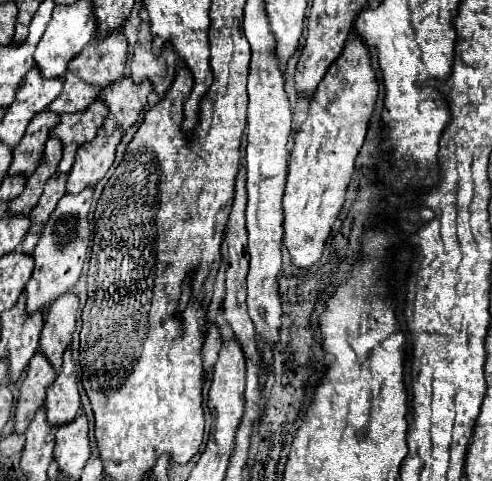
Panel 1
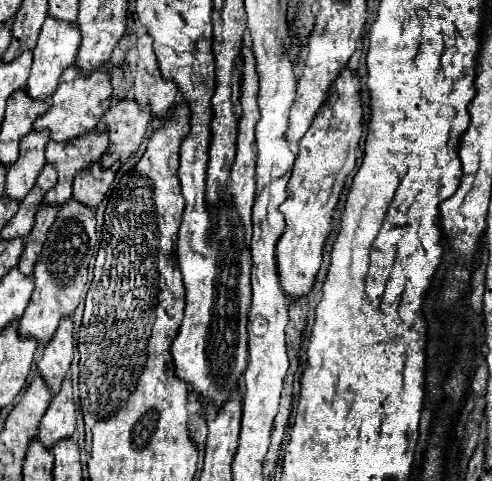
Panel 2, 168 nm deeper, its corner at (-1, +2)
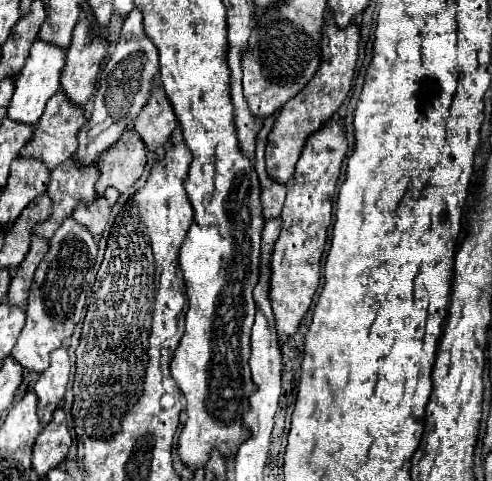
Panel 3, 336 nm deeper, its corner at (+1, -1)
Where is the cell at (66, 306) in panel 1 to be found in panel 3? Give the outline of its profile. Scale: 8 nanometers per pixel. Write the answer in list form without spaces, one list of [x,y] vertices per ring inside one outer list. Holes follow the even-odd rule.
[[[66,346],[50,354],[50,366],[40,374],[34,392],[38,394],[38,416],[44,424],[50,422],[52,412],[62,404],[70,376],[70,356]]]

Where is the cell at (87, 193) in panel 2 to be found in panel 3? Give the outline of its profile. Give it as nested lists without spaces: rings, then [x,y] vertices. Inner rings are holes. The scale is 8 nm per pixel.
[[[108,188],[102,196],[96,196],[94,202],[86,204],[80,202],[72,214],[72,218],[76,222],[82,222],[94,236],[102,236],[108,224],[108,216],[112,206],[118,200],[118,190],[116,188]]]

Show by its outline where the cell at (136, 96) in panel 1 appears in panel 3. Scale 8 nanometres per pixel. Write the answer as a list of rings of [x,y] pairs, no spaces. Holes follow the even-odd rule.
[[[126,128],[118,142],[114,142],[100,156],[100,178],[96,182],[96,192],[104,194],[108,186],[116,186],[120,192],[126,192],[144,172],[146,164],[146,146],[138,132]]]

